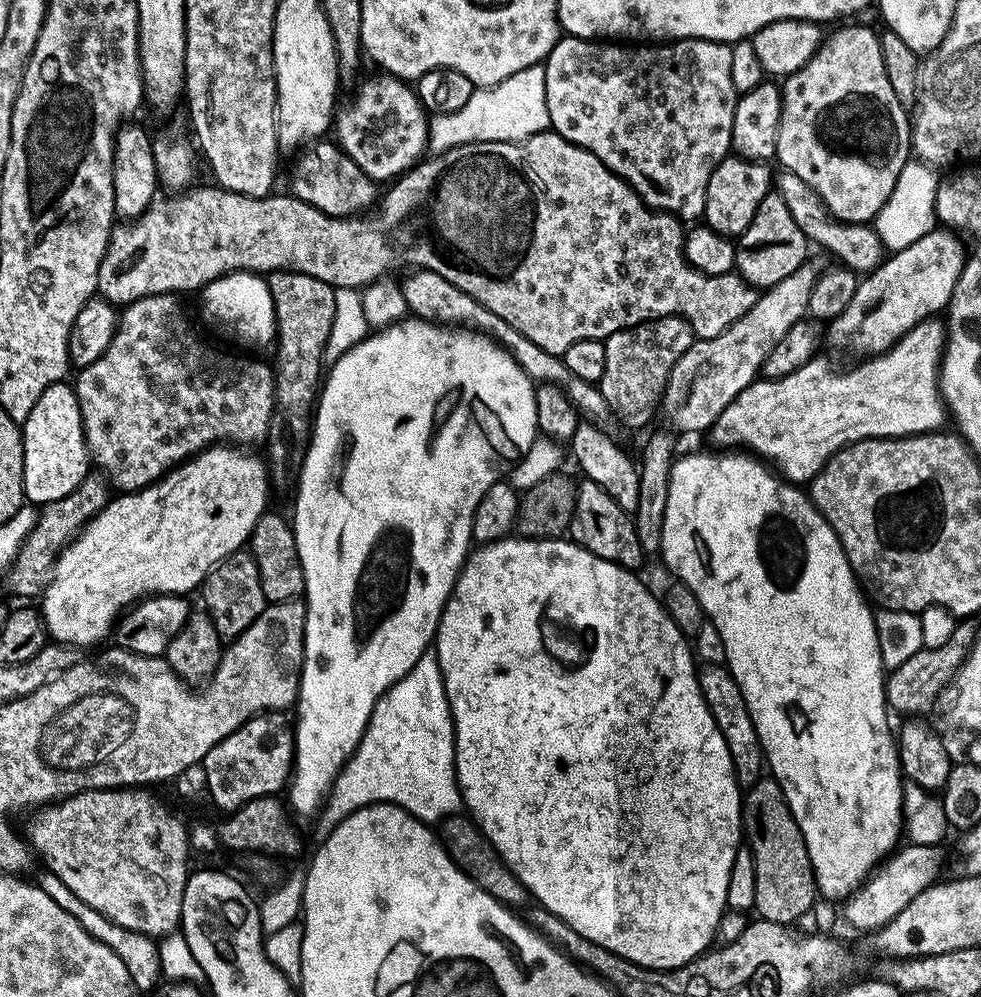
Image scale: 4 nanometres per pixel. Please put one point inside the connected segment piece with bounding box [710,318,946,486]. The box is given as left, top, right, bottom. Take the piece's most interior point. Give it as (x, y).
(796, 423)

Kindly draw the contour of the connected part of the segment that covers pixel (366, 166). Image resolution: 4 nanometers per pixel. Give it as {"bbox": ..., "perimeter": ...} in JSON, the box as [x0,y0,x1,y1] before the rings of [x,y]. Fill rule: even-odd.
{"bbox":[334,74,429,182],"perimeter":[[[376,74],[373,80],[361,79],[355,85],[356,93],[349,104],[341,103],[334,116],[335,143],[373,182],[395,181],[404,175],[425,155],[428,148],[429,113],[426,111],[415,91],[405,81],[387,74]]]}

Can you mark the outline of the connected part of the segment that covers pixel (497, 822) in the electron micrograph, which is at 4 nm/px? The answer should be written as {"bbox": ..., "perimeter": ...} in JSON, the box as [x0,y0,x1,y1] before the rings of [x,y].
{"bbox":[434,538,742,968],"perimeter":[[[505,538],[492,544],[481,544],[469,551],[467,560],[460,570],[460,576],[452,588],[450,598],[440,615],[436,627],[434,651],[444,679],[444,689],[448,706],[452,710],[452,726],[456,729],[456,781],[460,787],[460,798],[467,815],[476,821],[477,828],[486,840],[494,846],[494,850],[504,859],[506,866],[526,886],[529,897],[540,904],[550,914],[558,914],[566,926],[574,926],[582,938],[590,938],[590,942],[598,942],[598,946],[606,946],[606,950],[614,950],[622,958],[630,958],[630,962],[638,962],[638,966],[647,968],[680,968],[695,956],[703,956],[709,951],[716,938],[716,927],[726,911],[726,885],[730,883],[730,866],[734,866],[737,848],[742,844],[742,788],[736,783],[736,771],[730,758],[730,750],[726,750],[726,738],[722,738],[722,730],[714,722],[706,702],[702,698],[702,690],[696,677],[697,661],[694,659],[694,648],[689,637],[674,626],[674,618],[664,609],[661,597],[656,596],[636,577],[635,571],[618,566],[614,562],[606,562],[606,558],[598,558],[598,554],[590,554],[582,546],[572,543],[571,539],[521,539]]]}

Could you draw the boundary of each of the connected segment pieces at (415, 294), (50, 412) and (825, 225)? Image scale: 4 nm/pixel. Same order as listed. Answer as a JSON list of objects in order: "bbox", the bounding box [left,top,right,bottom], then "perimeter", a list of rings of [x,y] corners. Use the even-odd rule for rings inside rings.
[{"bbox":[399,270,610,426],"perimeter":[[[412,270],[405,276],[408,277],[405,280],[401,279],[399,286],[402,294],[405,295],[408,311],[415,319],[428,320],[432,324],[471,328],[474,332],[483,332],[484,335],[491,336],[497,344],[503,346],[516,359],[518,366],[522,366],[522,370],[531,380],[542,384],[556,384],[568,395],[570,402],[581,417],[601,426],[607,425],[607,420],[610,420],[608,403],[606,398],[602,398],[599,387],[570,374],[570,370],[565,366],[561,357],[542,350],[542,346],[534,346],[534,342],[530,342],[530,338],[518,334],[518,330],[514,330],[514,326],[510,326],[510,322],[502,322],[502,318],[498,318],[498,314],[494,314],[494,310],[486,310],[486,306],[482,306],[474,298],[470,298],[470,294],[466,294],[466,290],[458,290],[458,286],[454,286],[454,282],[446,282],[446,278],[423,270]]]},{"bbox":[22,382,90,506],"perimeter":[[[61,382],[50,386],[34,402],[34,410],[24,419],[22,425],[24,433],[24,498],[29,505],[43,506],[54,502],[58,498],[66,498],[78,482],[87,476],[90,471],[90,453],[88,443],[84,440],[84,427],[82,426],[82,414],[78,406],[76,389],[71,383]]]},{"bbox":[774,171,886,274],"perimeter":[[[777,171],[774,176],[774,188],[779,192],[782,202],[786,202],[790,215],[793,216],[794,222],[798,222],[798,230],[802,230],[804,237],[813,245],[821,244],[826,251],[837,256],[840,259],[837,261],[843,267],[851,268],[857,274],[867,274],[885,259],[886,249],[878,238],[875,227],[868,224],[845,224],[843,220],[829,216],[822,198],[818,198],[818,194],[814,194],[814,190],[810,190],[810,186],[806,186],[806,182],[798,178],[798,174]]]}]

